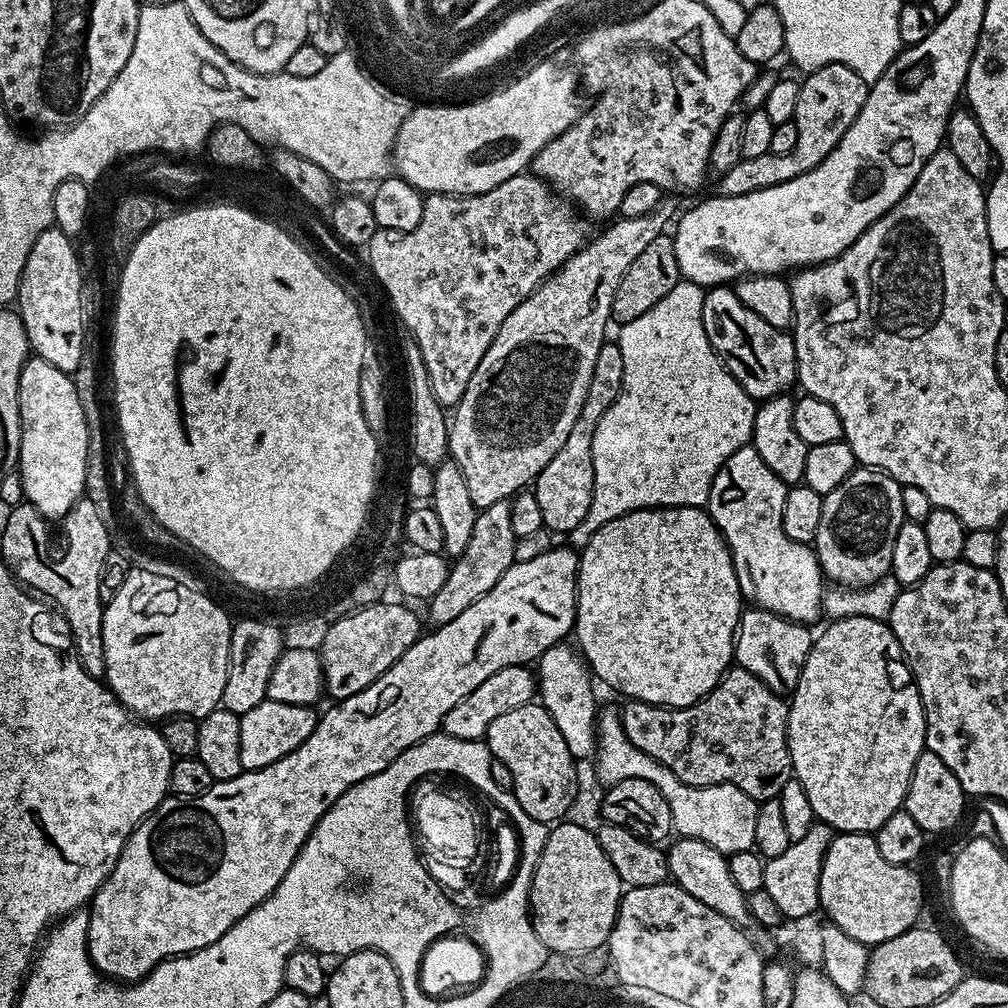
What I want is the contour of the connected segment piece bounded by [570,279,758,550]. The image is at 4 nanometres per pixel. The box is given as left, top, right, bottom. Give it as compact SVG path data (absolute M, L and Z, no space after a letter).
M681 279L680 283L674 286L674 290L670 290L670 294L666 294L666 298L662 298L662 302L658 302L658 306L654 306L650 310L646 310L646 314L634 318L634 322L619 325L618 343L622 350L622 370L624 371L622 386L618 398L610 406L610 410L606 410L606 414L602 414L602 422L598 422L598 430L594 430L594 446L592 447L594 494L590 498L590 510L586 510L586 518L582 518L582 522L578 522L578 526L574 526L574 530L570 534L570 540L572 540L570 544L573 549L585 548L594 533L602 530L602 526L606 526L606 522L614 522L614 518L627 512L636 512L640 508L704 508L708 503L710 486L714 482L718 470L726 462L726 458L730 458L730 454L734 454L734 450L745 447L751 441L758 404L732 377L730 370L720 360L720 355L712 348L710 338L706 338L706 326L702 326L704 294L705 289L701 288L699 284L691 284L689 280Z

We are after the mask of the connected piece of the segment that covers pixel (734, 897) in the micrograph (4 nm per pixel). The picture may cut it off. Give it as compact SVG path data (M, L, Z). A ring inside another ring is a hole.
M680 838L677 844L667 849L666 859L671 879L686 894L694 894L698 902L706 902L710 910L718 910L730 922L744 926L749 923L748 898L746 893L738 890L738 882L734 882L730 874L728 857L714 850L714 846L706 846L706 842L698 842L694 838ZM747 922L747 923L746 923Z

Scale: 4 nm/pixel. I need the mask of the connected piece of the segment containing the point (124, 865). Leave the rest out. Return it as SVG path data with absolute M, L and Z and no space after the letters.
M552 546L536 558L512 564L510 570L506 570L506 574L502 574L502 578L498 578L498 582L494 582L491 590L482 594L482 598L478 598L478 602L474 602L474 606L462 610L462 614L458 614L458 618L454 618L454 622L446 622L433 627L431 629L433 632L425 631L420 639L414 642L414 646L410 646L410 650L406 650L406 654L402 654L402 658L398 658L398 662L394 662L394 666L390 666L390 670L386 670L386 674L382 674L373 684L366 686L366 690L333 703L331 705L333 708L325 716L321 715L317 719L315 730L310 734L310 738L306 738L306 742L302 742L302 746L298 746L298 750L286 754L286 758L278 758L278 762L265 768L245 770L229 780L215 781L212 788L206 790L206 794L201 796L185 798L169 795L165 798L130 834L130 838L124 843L124 849L114 866L114 870L90 901L88 956L92 959L92 964L98 969L100 975L107 976L108 979L117 982L135 982L150 975L166 958L186 956L218 942L218 938L222 938L222 934L226 934L226 930L230 930L230 926L234 926L243 916L250 914L250 910L254 910L254 906L261 904L278 886L278 882L282 882L282 878L286 878L286 870L290 870L294 858L298 858L306 838L310 838L310 834L315 830L316 823L326 814L326 810L330 810L330 806L334 806L334 802L338 802L338 798L342 794L346 794L348 788L355 788L366 778L386 770L386 766L390 766L390 762L394 762L394 758L398 758L398 754L402 754L406 749L422 742L428 736L437 735L441 731L447 712L454 706L458 706L458 702L462 702L462 698L466 698L466 694L470 694L477 686L482 686L482 682L486 682L486 678L490 678L490 674L498 674L498 670L506 670L506 666L518 666L519 664L528 666L539 661L540 656L546 654L546 650L561 643L565 639L564 635L567 632L569 635L575 629L576 575L579 569L580 557L568 546L565 548Z

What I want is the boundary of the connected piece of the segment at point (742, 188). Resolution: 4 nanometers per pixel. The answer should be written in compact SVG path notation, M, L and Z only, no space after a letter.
M827 64L816 72L809 72L803 77L798 94L798 106L794 122L798 126L798 142L790 154L773 156L771 154L753 160L741 159L719 177L719 191L725 196L750 194L754 190L766 190L766 186L778 186L782 182L790 182L790 178L798 178L798 174L806 174L818 166L842 142L842 134L850 130L854 118L858 118L858 110L868 97L869 84L850 66Z

